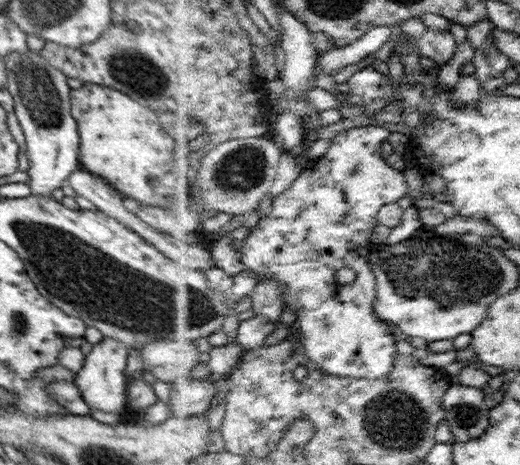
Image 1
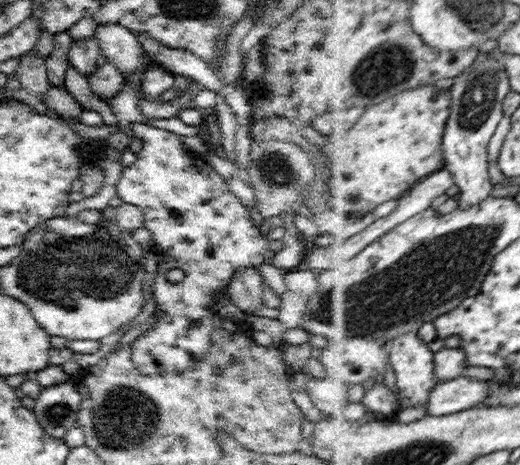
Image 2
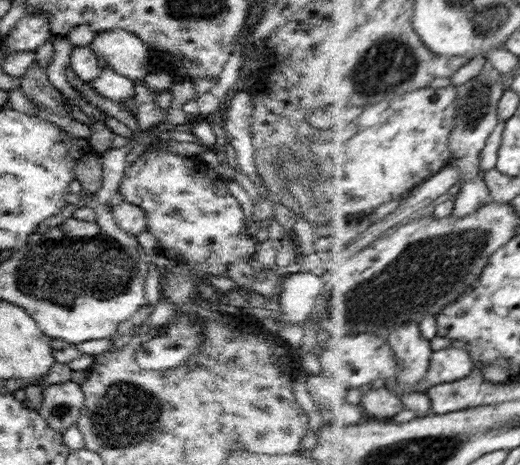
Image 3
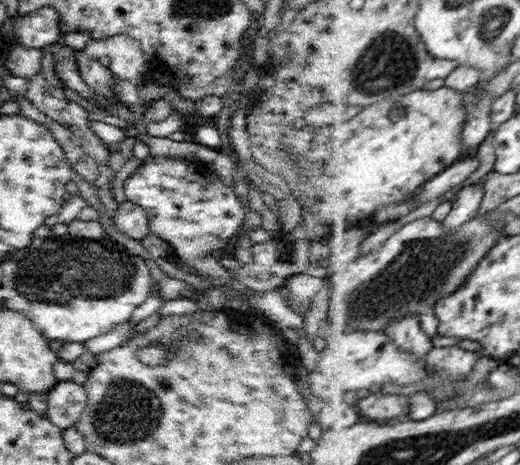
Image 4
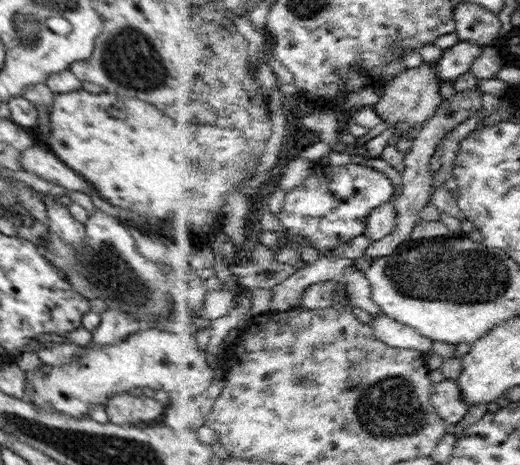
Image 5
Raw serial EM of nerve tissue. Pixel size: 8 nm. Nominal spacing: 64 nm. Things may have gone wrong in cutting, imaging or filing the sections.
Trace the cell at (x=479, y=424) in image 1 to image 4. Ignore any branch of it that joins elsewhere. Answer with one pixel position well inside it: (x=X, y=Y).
(x=63, y=401)

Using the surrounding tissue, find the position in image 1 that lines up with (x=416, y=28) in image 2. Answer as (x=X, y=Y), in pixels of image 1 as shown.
(x=103, y=28)

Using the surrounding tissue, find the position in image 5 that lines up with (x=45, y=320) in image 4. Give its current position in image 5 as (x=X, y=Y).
(x=474, y=320)

